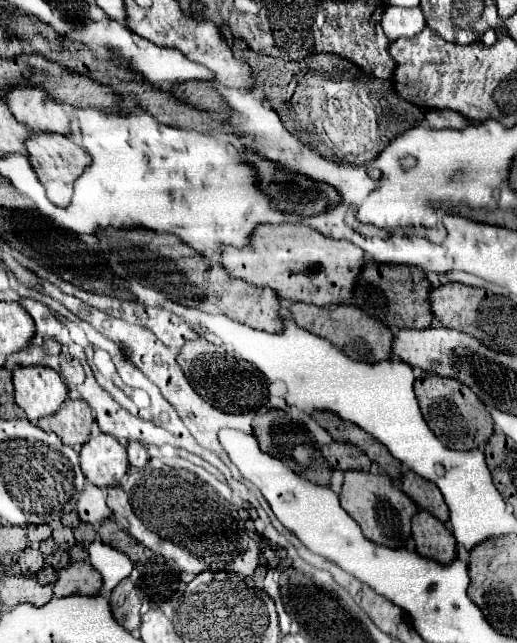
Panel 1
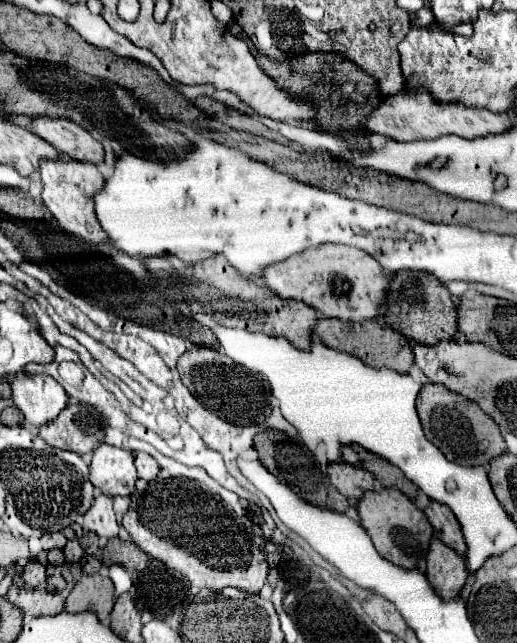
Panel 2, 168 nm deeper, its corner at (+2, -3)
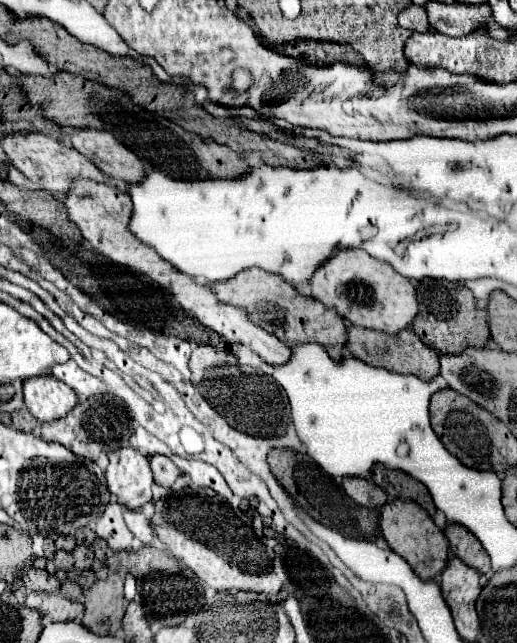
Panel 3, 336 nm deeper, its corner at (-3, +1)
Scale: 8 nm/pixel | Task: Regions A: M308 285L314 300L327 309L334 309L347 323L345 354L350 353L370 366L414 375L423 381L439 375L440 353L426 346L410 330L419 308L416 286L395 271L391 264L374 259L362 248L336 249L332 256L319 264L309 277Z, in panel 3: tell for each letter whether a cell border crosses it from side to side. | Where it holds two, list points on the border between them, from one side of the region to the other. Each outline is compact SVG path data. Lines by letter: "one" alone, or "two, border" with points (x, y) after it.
A: two, border (347, 324), (360, 325), (388, 333), (409, 327)

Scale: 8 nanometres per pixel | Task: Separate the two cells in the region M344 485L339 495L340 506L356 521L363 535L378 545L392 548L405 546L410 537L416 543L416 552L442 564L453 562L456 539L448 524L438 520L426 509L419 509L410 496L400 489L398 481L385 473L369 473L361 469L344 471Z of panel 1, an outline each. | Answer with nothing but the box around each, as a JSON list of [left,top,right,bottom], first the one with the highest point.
[[340,469,419,548],[411,509,457,564]]

